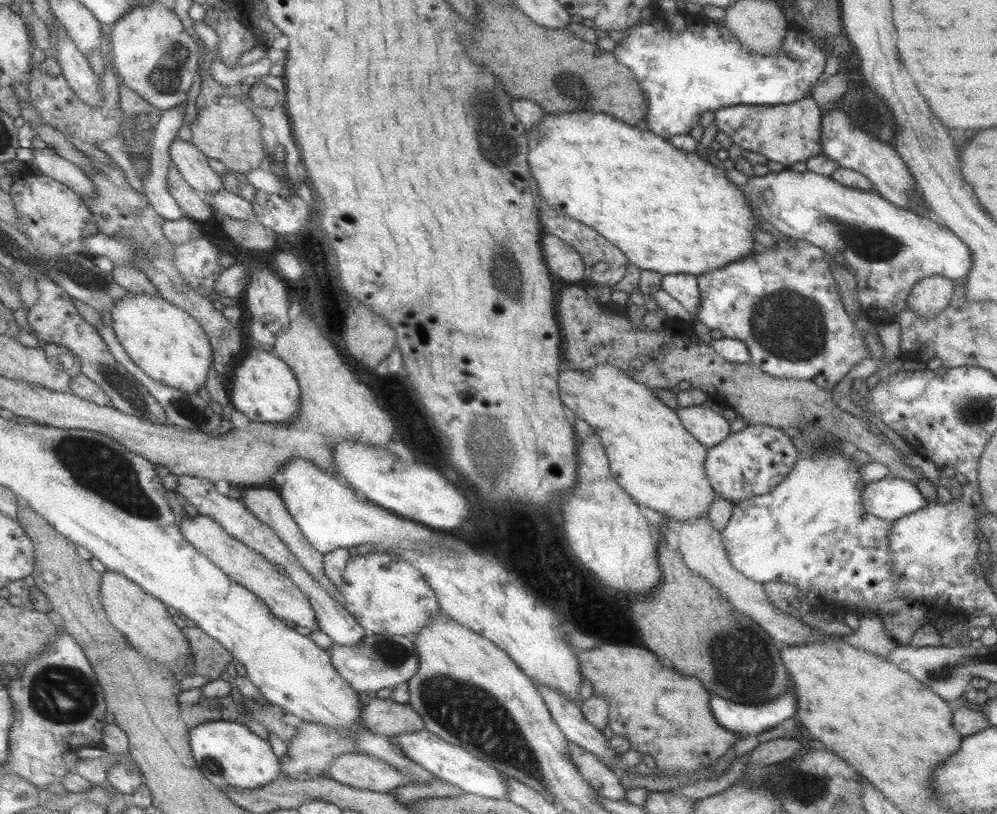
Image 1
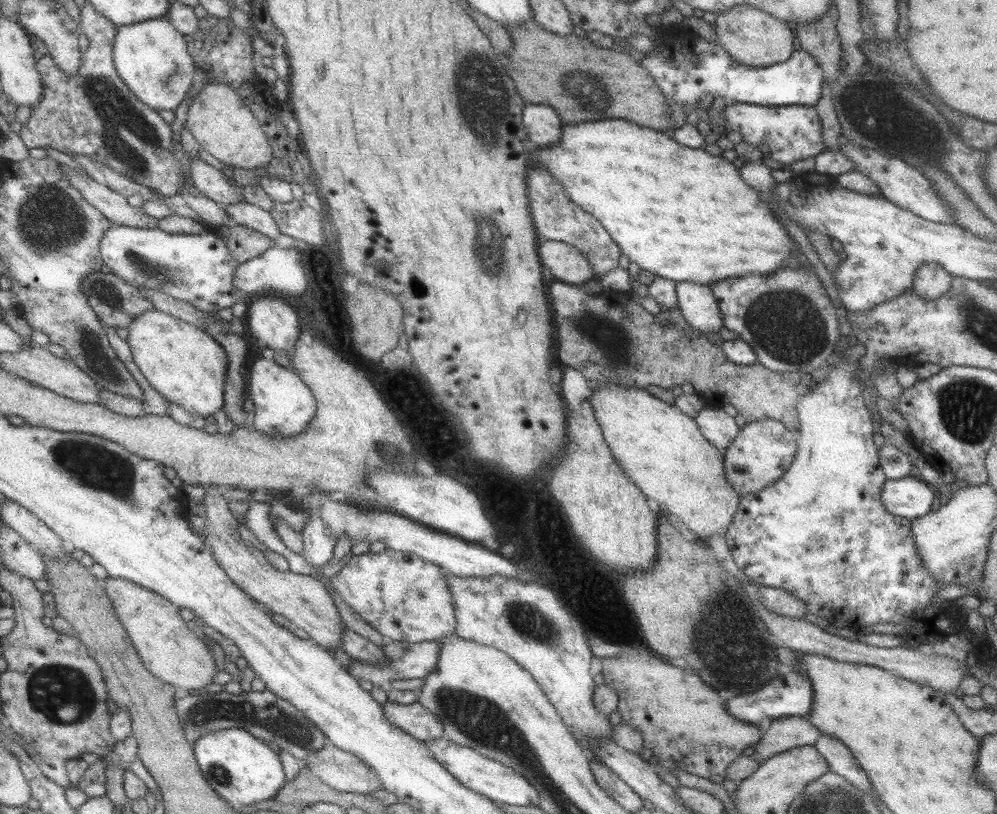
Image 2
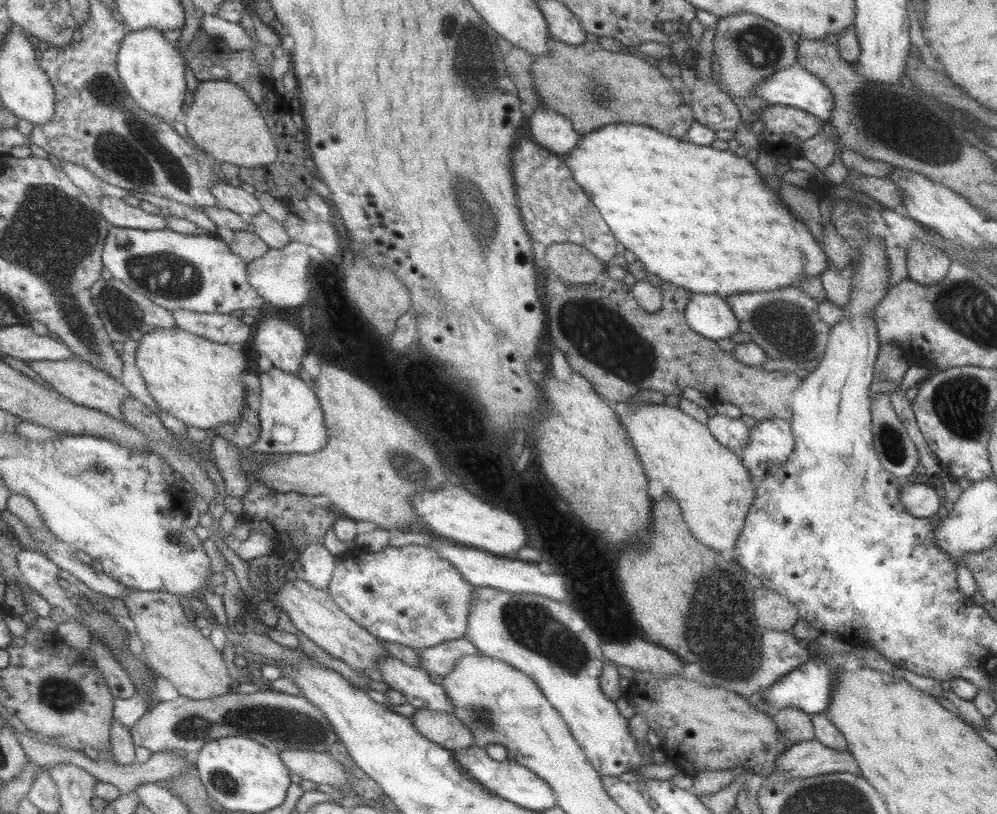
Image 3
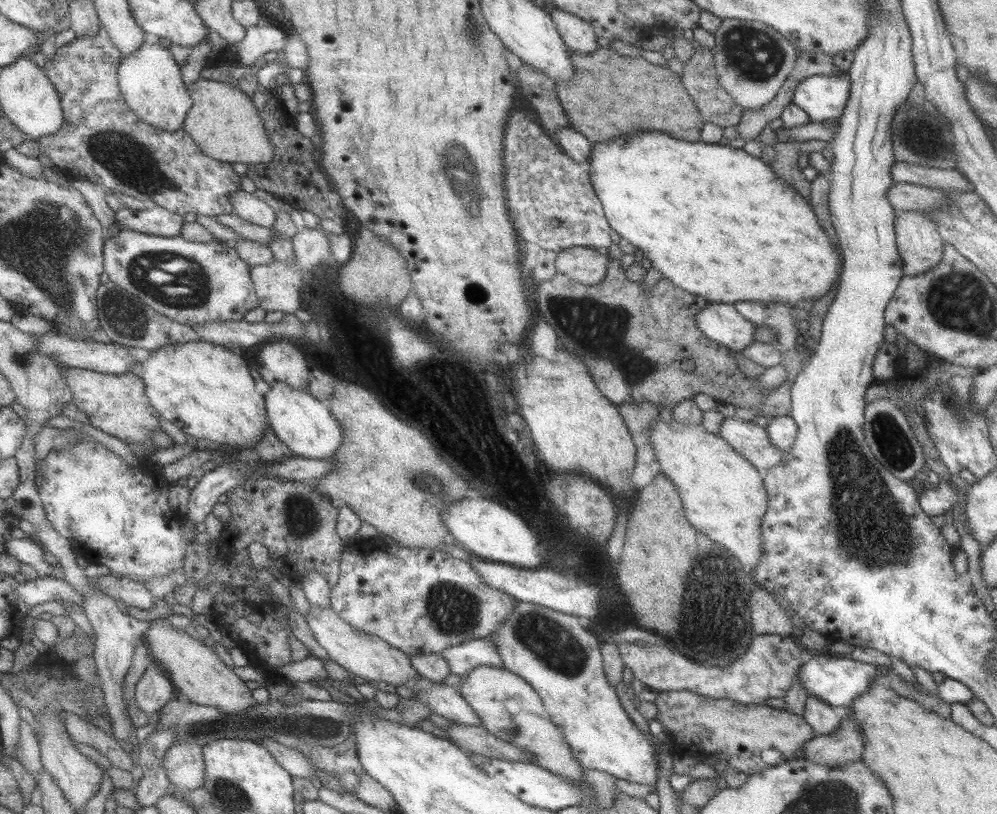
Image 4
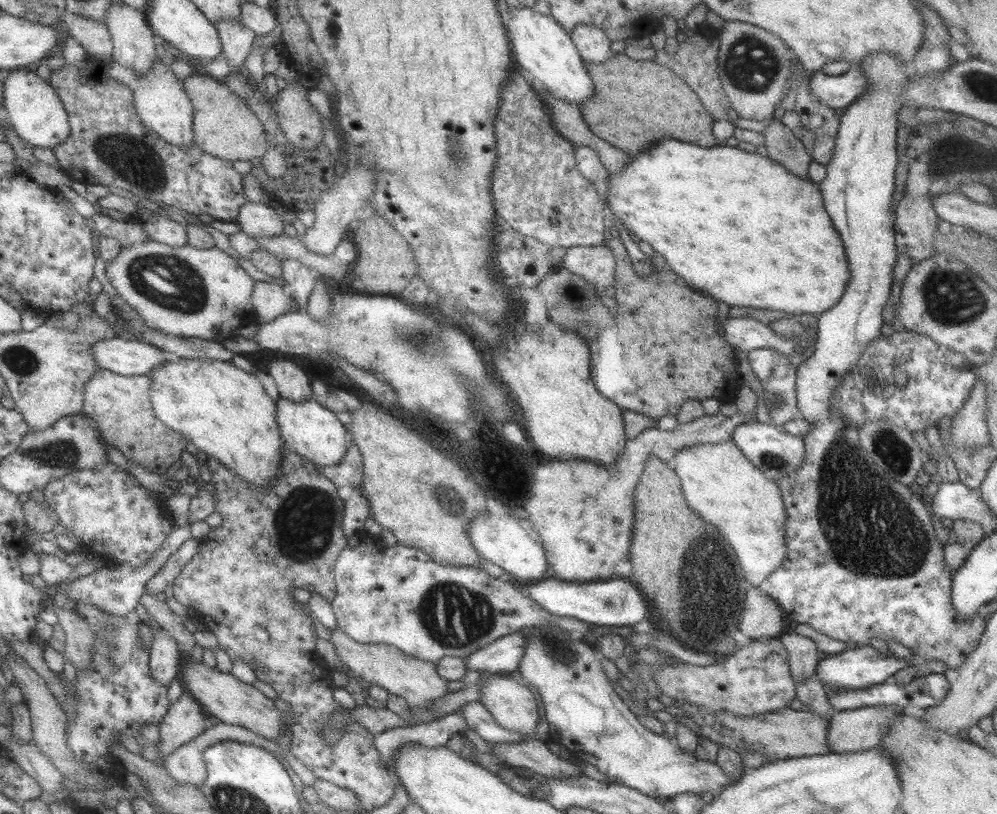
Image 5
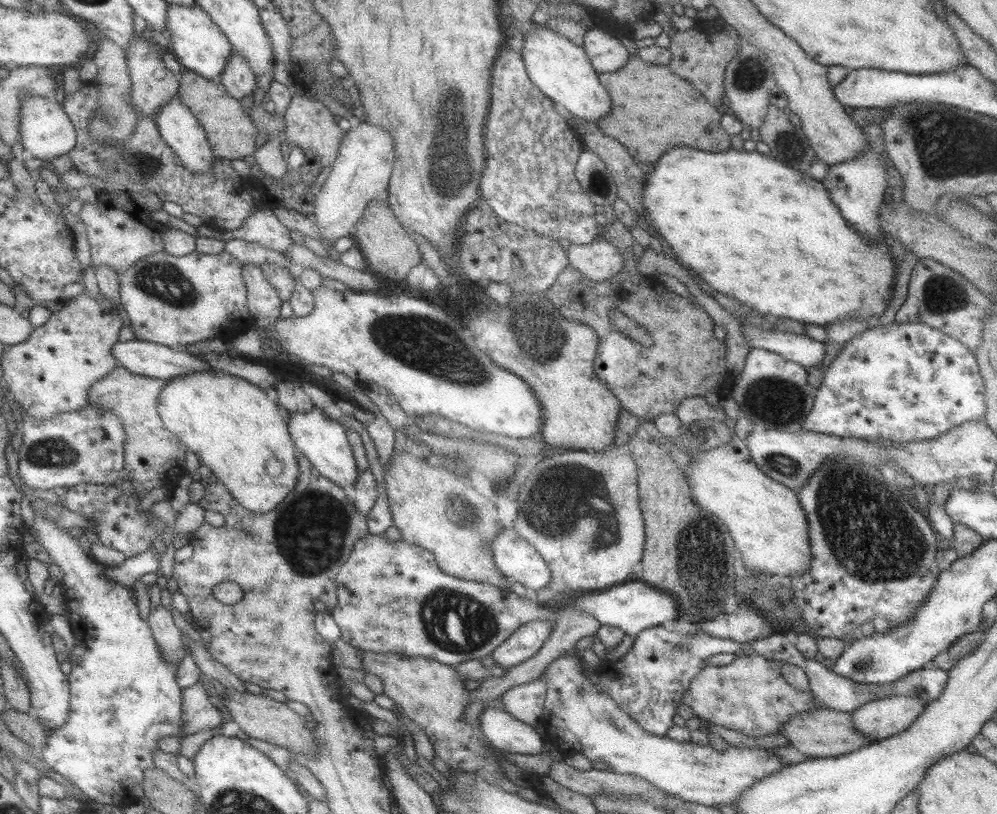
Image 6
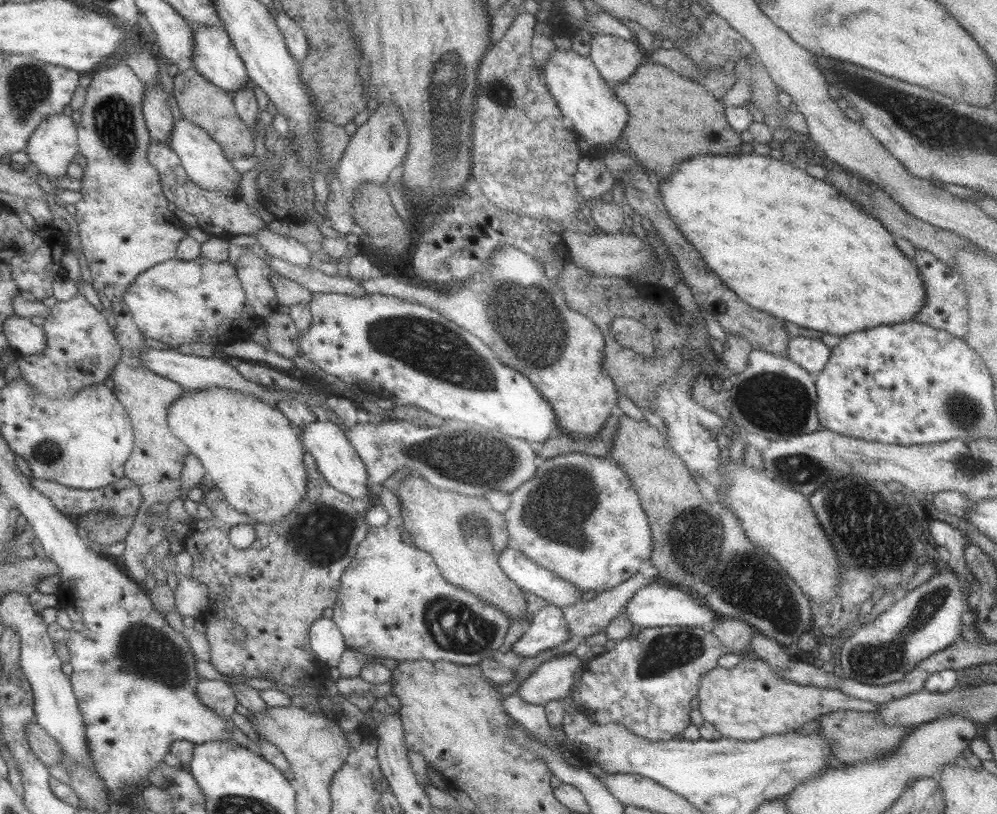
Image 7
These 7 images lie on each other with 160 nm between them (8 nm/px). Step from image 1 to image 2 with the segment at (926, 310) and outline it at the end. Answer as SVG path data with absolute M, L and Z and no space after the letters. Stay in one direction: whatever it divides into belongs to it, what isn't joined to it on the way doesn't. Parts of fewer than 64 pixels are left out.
M935 263L925 264L915 272L912 278L913 293L925 301L937 300L947 292L952 276Z

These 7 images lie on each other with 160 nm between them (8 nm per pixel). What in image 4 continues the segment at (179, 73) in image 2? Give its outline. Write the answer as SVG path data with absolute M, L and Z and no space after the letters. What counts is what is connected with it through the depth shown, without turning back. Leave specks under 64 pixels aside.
M146 38L137 50L126 54L117 67L116 75L124 101L143 122L167 132L182 128L192 100L181 80L179 66L170 51L156 39Z

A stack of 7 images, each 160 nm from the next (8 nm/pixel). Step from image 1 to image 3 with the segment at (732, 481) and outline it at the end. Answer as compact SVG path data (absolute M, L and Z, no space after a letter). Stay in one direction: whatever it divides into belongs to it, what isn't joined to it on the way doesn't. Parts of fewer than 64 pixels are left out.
M780 418L756 422L749 429L740 461L750 476L750 485L759 486L763 477L773 473L789 458L794 447L790 423Z

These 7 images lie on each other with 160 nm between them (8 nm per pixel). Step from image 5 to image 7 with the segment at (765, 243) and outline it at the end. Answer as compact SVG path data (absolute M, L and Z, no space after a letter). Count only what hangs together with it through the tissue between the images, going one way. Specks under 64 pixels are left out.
M735 153L731 156L711 156L711 154L695 154L681 164L675 166L671 176L660 178L658 191L664 210L676 224L688 244L699 252L707 269L715 272L721 282L729 288L744 304L749 307L767 312L771 316L792 322L803 328L811 328L819 332L829 333L840 338L850 332L862 331L879 325L888 325L911 321L914 314L923 310L925 304L925 287L917 273L915 264L901 254L894 243L894 236L889 233L879 220L864 213L862 208L851 202L834 185L825 179L813 178L804 170L786 163L782 159L773 159L756 153Z

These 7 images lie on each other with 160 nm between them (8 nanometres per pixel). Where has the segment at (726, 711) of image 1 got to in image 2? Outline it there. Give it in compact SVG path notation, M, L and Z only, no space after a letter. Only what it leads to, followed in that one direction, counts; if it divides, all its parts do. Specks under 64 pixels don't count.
M788 672L781 676L774 676L767 684L749 692L741 694L724 702L727 713L743 723L759 725L761 720L768 718L770 721L782 717L799 716L805 717L811 712L812 688L807 675L804 672Z

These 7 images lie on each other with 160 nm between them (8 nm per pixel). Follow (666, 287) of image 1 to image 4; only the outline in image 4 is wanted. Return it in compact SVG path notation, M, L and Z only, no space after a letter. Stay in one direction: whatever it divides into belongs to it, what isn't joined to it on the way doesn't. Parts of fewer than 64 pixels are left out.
M709 301L709 304L694 316L694 319L697 328L707 338L729 350L739 352L753 341L755 324L745 320L733 308L733 304Z

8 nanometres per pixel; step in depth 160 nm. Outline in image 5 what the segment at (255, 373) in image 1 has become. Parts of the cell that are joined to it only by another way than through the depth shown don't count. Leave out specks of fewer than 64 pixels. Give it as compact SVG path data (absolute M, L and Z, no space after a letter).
M279 397L274 403L275 422L285 446L317 466L328 467L341 462L349 443L345 440L346 429L333 412L313 399L295 402Z

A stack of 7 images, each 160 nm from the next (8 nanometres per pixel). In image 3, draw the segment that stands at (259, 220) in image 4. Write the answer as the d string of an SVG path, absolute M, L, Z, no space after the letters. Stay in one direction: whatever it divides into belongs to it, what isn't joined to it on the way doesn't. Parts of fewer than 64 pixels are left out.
M217 181L210 186L210 193L215 197L216 206L235 212L245 222L260 210L260 202L249 192L240 187L231 186L227 181Z

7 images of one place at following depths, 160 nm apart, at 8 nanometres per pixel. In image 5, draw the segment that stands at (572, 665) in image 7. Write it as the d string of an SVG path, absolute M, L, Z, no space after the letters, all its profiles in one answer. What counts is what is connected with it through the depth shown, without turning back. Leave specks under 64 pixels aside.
M489 675L480 682L478 701L501 729L519 732L519 735L525 737L525 740L533 738L539 720L539 712L537 712L539 697L527 684L513 680L512 677L507 675Z

